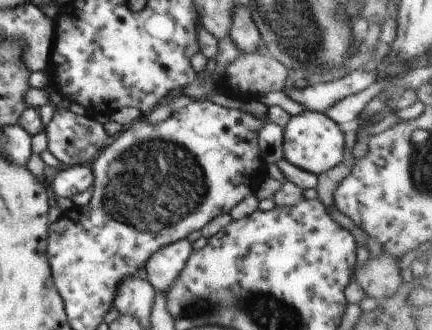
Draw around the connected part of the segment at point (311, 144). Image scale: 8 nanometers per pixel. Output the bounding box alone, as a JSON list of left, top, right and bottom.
[283,110,345,176]

